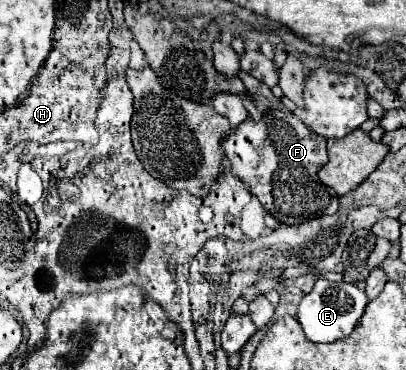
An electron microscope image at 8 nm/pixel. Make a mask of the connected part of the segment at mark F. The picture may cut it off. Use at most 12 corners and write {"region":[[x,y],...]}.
{"region":[[267,110],[223,140],[231,172],[281,224],[335,214],[325,138]]}

